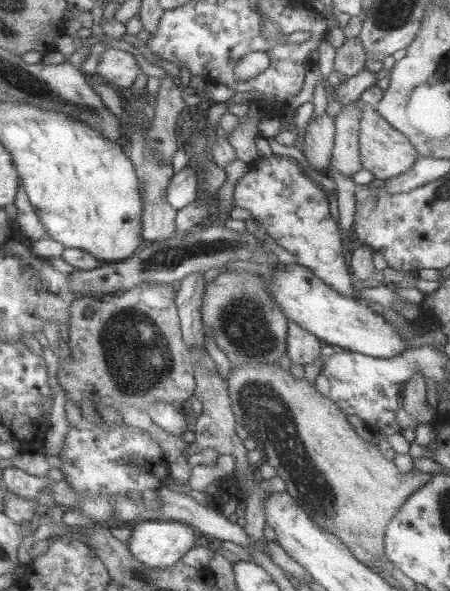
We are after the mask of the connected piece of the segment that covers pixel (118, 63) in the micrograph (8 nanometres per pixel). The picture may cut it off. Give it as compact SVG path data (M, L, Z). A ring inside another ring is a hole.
M107 48L99 62L103 82L114 88L128 88L136 84L142 72L136 56L126 50Z

